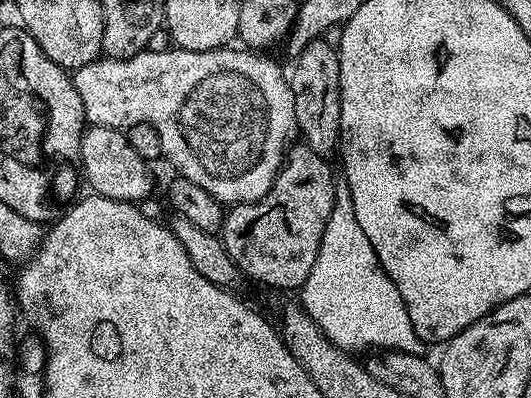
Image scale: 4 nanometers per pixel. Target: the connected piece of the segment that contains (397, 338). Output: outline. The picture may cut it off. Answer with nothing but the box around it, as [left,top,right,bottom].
[299,176,423,354]

